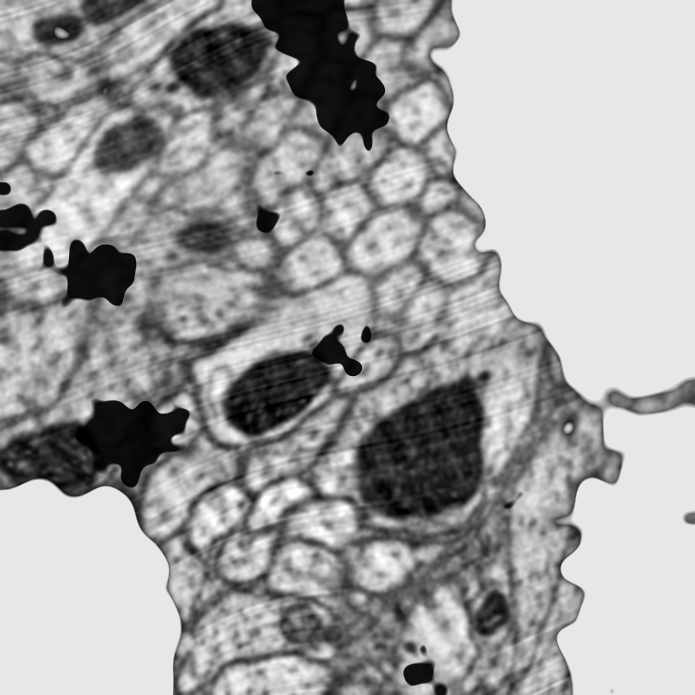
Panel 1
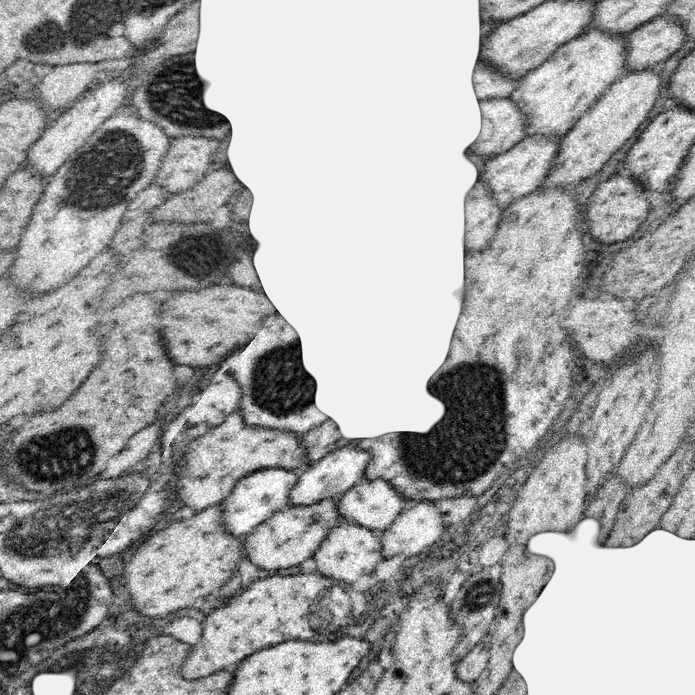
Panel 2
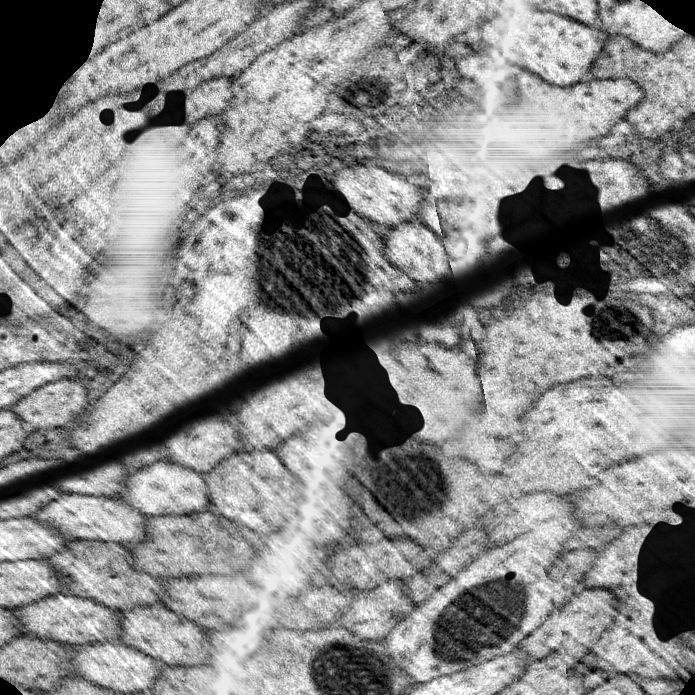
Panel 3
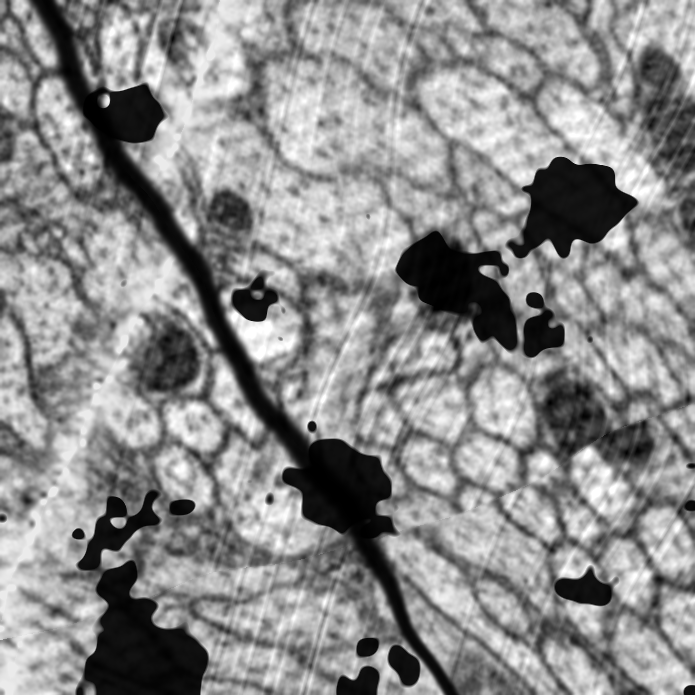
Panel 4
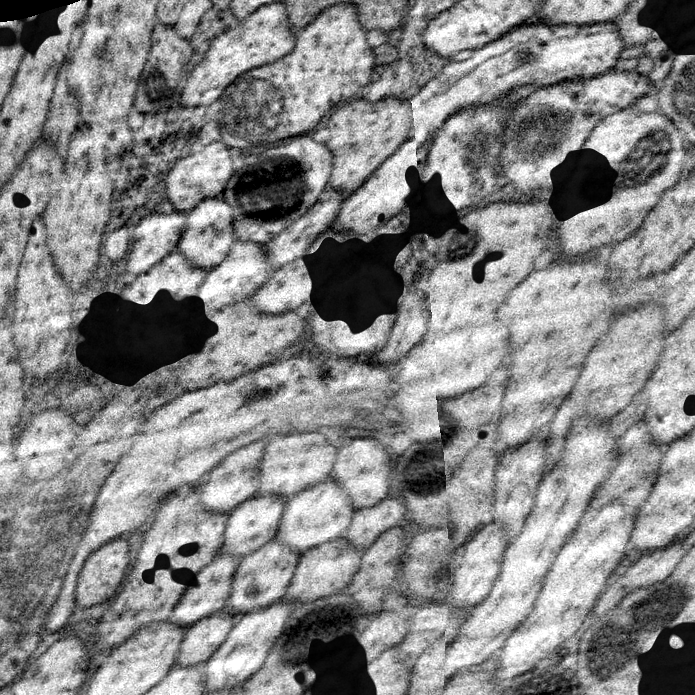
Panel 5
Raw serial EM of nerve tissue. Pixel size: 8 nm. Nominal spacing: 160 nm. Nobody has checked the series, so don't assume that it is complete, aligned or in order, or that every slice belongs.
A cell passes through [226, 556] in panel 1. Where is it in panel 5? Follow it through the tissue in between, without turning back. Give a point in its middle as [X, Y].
[276, 186]

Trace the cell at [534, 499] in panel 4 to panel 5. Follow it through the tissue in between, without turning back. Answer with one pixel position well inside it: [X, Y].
[211, 591]

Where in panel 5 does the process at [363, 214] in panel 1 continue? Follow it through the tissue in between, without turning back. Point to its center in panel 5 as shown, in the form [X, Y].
[327, 570]

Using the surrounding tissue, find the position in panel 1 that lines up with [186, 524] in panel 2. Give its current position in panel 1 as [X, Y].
[178, 543]

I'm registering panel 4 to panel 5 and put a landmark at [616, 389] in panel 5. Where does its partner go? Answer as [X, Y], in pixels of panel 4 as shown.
[427, 79]

